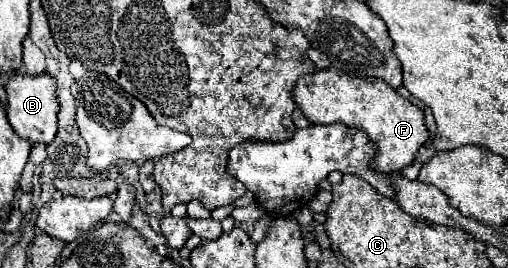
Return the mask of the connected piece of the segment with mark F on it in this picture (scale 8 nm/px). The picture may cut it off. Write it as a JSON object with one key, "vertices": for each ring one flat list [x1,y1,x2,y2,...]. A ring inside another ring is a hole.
{"vertices":[[330,67,300,77,292,89,292,95,294,103,300,107,310,123,342,123,346,127,356,127,364,131,376,143,376,153,372,159,372,169,376,173,390,175,394,171,402,171,414,161,418,149,428,139,422,109,400,97,388,83,380,79,358,79]]}

